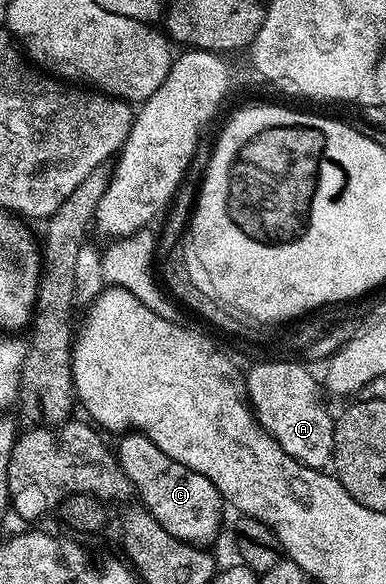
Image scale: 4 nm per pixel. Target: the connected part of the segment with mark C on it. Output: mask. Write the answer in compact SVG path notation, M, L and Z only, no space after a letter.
M131 430L120 435L118 440L117 457L119 465L131 480L138 498L140 496L143 499L141 501L142 507L150 512L151 517L162 528L169 530L179 540L200 546L206 545L208 543L206 540L211 540L218 534L219 527L223 524L225 501L217 490L217 486L213 486L213 482L209 478L205 478L205 474L193 470L188 464L182 464L173 458L169 458L169 454L165 454L165 450L161 450L161 446L154 444L144 433Z

